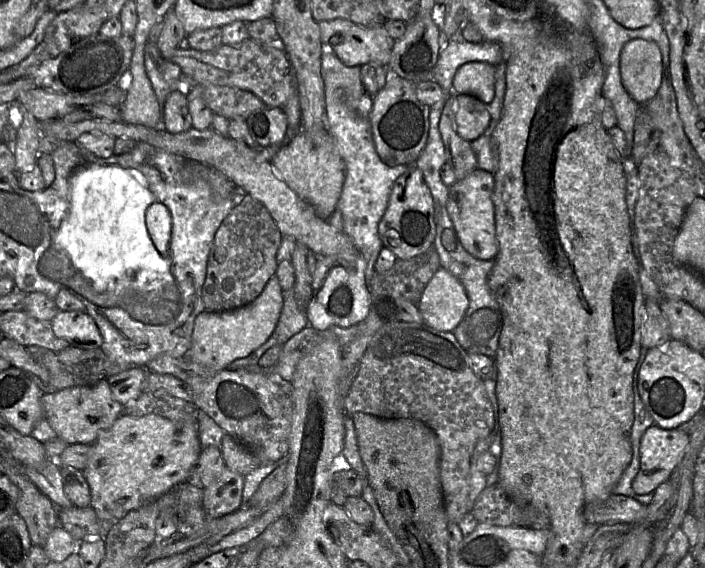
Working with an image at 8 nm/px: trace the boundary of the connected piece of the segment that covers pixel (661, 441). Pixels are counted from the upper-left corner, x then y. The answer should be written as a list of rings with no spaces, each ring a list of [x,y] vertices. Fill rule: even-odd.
[[[653,425],[648,428],[640,444],[640,468],[632,482],[634,494],[647,495],[654,493],[661,484],[667,482],[682,461],[689,442],[689,434],[679,427],[663,429],[657,425]]]

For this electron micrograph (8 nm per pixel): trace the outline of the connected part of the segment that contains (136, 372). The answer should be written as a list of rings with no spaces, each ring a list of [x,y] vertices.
[[[133,366],[108,378],[112,395],[119,403],[126,406],[135,403],[142,392],[142,385],[148,374],[148,370]]]

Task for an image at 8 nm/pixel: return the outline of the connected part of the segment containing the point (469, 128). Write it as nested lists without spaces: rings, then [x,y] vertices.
[[[467,94],[456,95],[455,121],[457,133],[471,142],[481,136],[490,123],[488,104]]]

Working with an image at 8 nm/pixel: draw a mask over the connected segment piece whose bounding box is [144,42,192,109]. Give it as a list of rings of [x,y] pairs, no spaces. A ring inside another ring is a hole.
[[[154,42],[146,43],[144,65],[146,75],[161,109],[170,92],[178,90],[187,95],[192,88],[191,78],[186,77],[178,65],[166,61]]]

